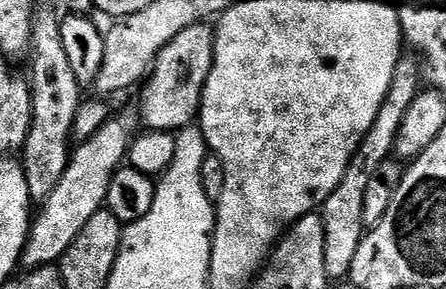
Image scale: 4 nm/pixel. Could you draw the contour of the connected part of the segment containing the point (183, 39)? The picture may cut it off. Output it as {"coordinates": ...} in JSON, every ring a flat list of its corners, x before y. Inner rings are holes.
{"coordinates":[[200,24,185,28,178,36,173,36,169,44,165,44,162,52,155,57,153,69,142,87,143,99,139,102,138,117,143,117,142,125,148,130,169,130,178,132,184,126,192,125,199,117,199,102,203,98,203,89,207,83,209,72,215,59,215,31,210,25]]}

